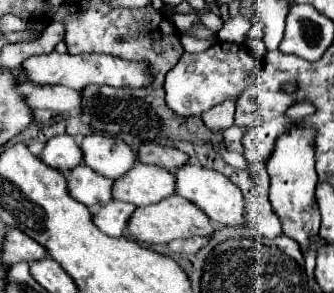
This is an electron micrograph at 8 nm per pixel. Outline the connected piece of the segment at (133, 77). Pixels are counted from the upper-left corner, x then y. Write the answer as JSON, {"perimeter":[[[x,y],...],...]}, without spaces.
{"perimeter":[[[57,51],[49,55],[29,57],[23,63],[27,77],[39,85],[67,85],[71,89],[85,89],[87,85],[109,85],[109,87],[130,87],[132,89],[148,86],[153,77],[148,72],[147,63],[121,61],[111,55],[59,55]]]}

